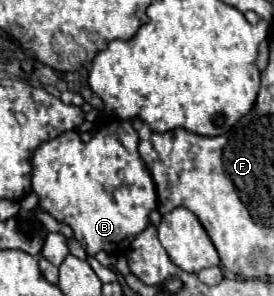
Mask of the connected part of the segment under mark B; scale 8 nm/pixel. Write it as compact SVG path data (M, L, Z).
M117 124L105 126L93 134L89 142L83 142L75 130L57 136L37 148L33 154L33 192L39 196L39 210L49 212L57 222L69 224L79 244L87 254L95 256L99 250L107 254L123 254L129 250L129 240L149 226L149 214L157 208L157 194L153 178L139 158L135 148L127 148Z

